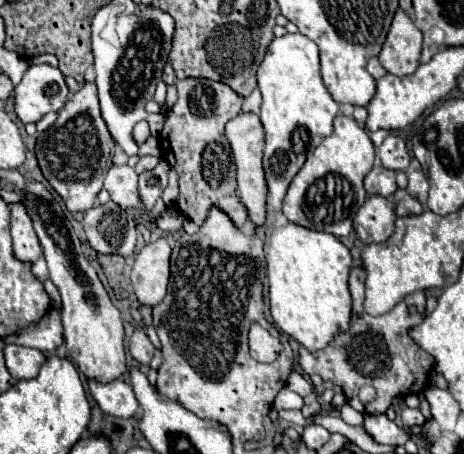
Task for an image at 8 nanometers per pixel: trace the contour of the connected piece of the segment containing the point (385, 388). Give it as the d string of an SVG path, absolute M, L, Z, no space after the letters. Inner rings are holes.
M355 266L349 274L349 292L353 298L353 312L351 312L351 326L347 332L341 332L327 344L327 348L309 352L307 348L299 348L299 366L305 374L319 374L323 380L329 380L343 388L343 394L347 402L363 412L363 414L383 414L395 396L407 396L407 394L419 394L425 392L429 386L429 376L433 372L433 356L427 354L423 348L419 348L411 336L409 330L419 326L423 322L423 314L409 314L409 306L399 302L391 312L383 316L369 316L363 310L363 298L365 298L365 268ZM361 386L373 386L375 388L375 400L373 404L363 404L357 398L357 392Z

